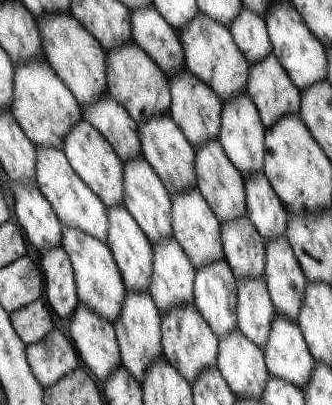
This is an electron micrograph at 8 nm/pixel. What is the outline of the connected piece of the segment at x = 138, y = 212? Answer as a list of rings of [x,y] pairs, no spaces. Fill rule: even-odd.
[[[142,156],[134,160],[124,160],[125,164],[125,207],[140,224],[152,244],[173,237],[173,200],[165,182],[150,163]]]

